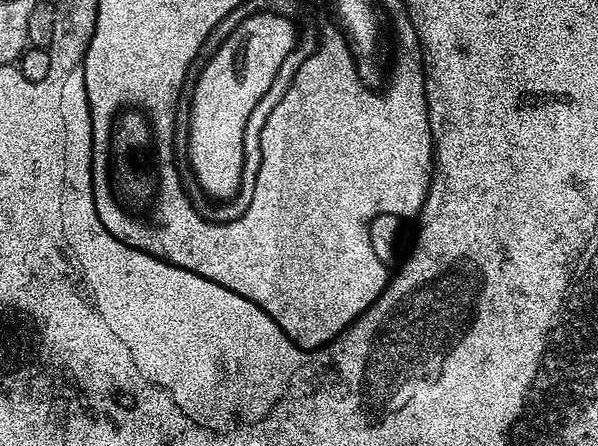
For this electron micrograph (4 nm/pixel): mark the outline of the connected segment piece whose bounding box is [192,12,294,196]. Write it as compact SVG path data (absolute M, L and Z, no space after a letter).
M256 12L253 16L248 16L220 45L216 48L216 53L208 60L208 65L195 77L200 84L200 92L196 92L196 120L192 120L192 164L196 164L196 172L200 172L200 180L204 180L204 188L208 188L208 192L216 192L216 196L228 196L228 192L232 192L232 188L236 188L236 176L240 176L240 128L244 128L244 116L248 116L248 108L252 108L252 104L256 104L256 96L260 96L260 92L264 92L264 88L270 88L270 82L274 82L274 74L278 74L278 66L282 66L282 58L286 58L286 54L290 54L294 43L294 32L292 36L293 21L286 16L279 16L271 12Z

